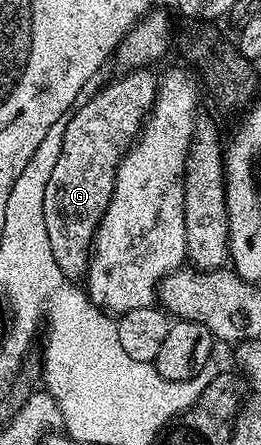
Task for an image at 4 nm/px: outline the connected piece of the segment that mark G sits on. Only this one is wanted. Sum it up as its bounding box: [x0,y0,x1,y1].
[42,67,157,282]

